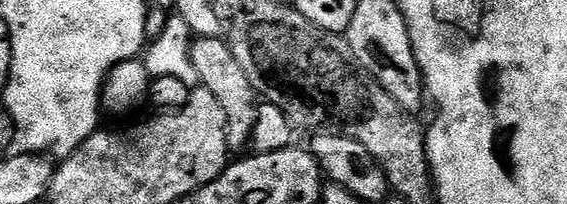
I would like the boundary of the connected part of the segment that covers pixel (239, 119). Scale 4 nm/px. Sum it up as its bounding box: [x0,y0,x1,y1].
[191,37,259,155]

